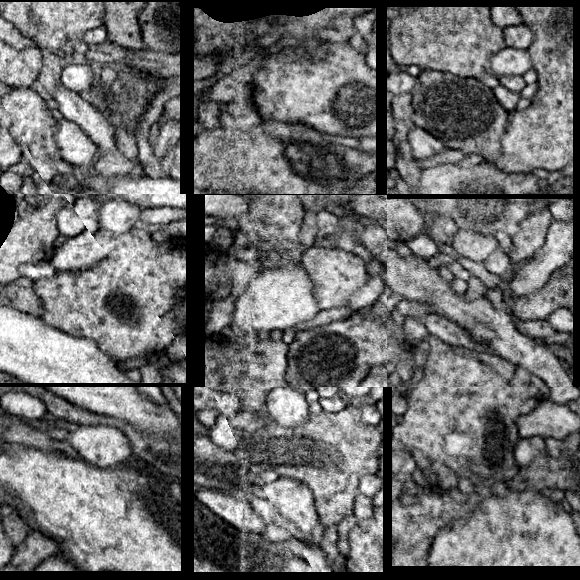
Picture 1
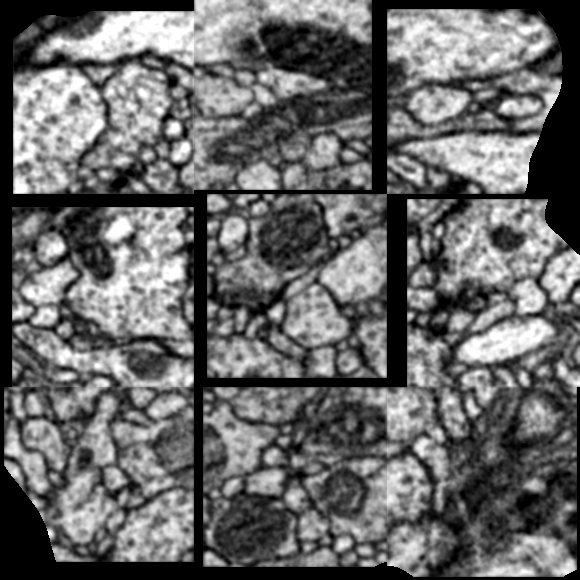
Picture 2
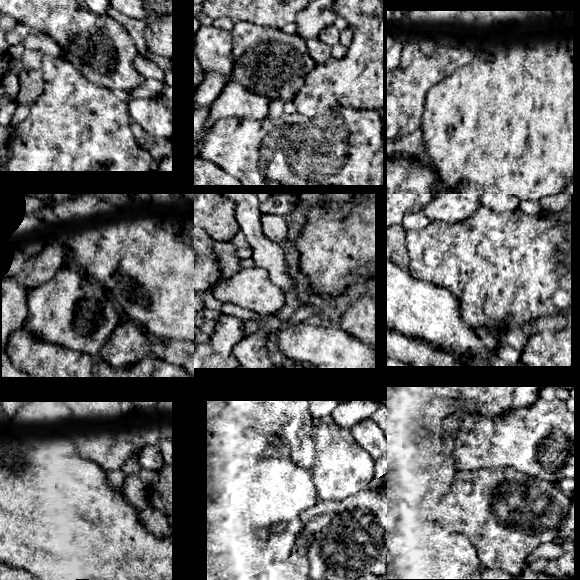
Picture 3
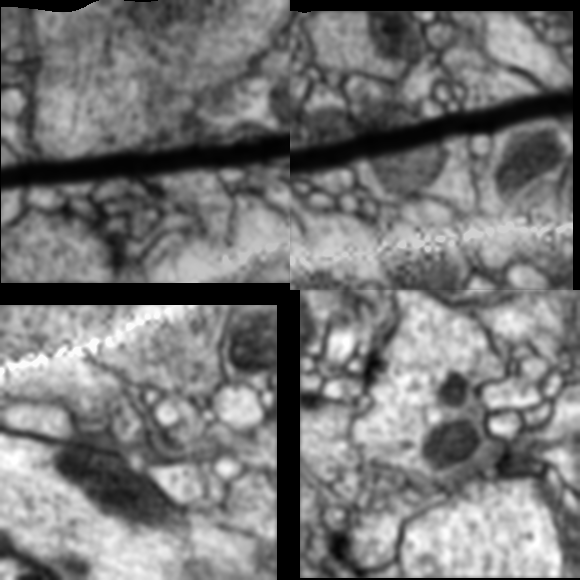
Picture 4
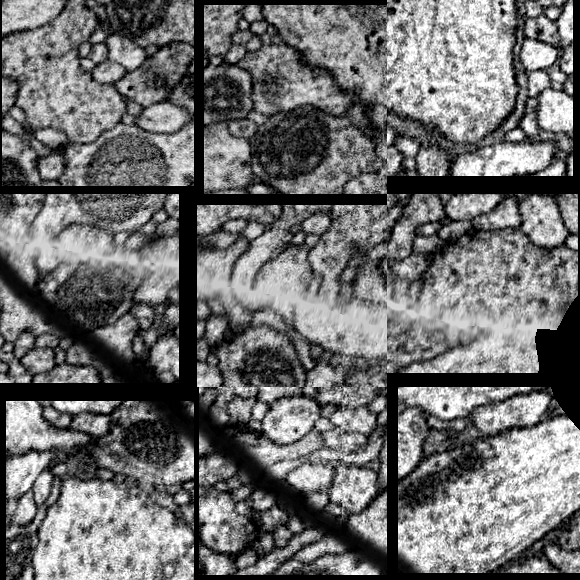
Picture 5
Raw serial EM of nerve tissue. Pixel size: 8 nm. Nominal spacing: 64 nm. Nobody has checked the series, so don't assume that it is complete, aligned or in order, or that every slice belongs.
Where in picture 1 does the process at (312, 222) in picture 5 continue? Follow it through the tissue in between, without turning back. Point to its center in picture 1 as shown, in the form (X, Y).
(330, 224)

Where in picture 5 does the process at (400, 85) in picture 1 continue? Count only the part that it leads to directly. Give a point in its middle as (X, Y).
(223, 93)

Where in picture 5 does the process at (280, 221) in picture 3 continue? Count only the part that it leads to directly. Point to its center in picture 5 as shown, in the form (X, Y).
(533, 55)

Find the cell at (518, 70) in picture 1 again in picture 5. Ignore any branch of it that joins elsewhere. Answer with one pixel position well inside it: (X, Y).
(121, 49)

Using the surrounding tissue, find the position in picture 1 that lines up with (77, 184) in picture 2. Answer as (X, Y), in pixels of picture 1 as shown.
(482, 499)

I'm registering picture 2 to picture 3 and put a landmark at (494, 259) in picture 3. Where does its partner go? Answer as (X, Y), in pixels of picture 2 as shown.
(506, 235)

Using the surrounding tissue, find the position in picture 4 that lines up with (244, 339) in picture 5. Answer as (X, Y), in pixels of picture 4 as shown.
(305, 292)

